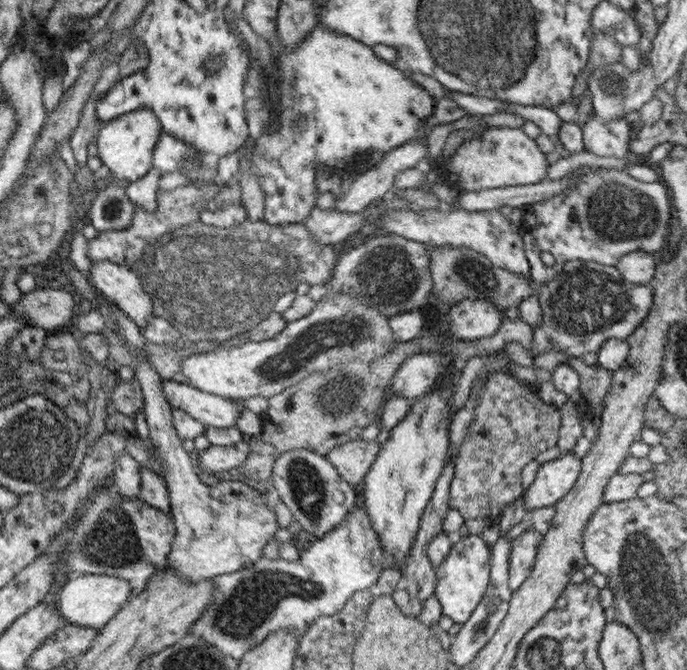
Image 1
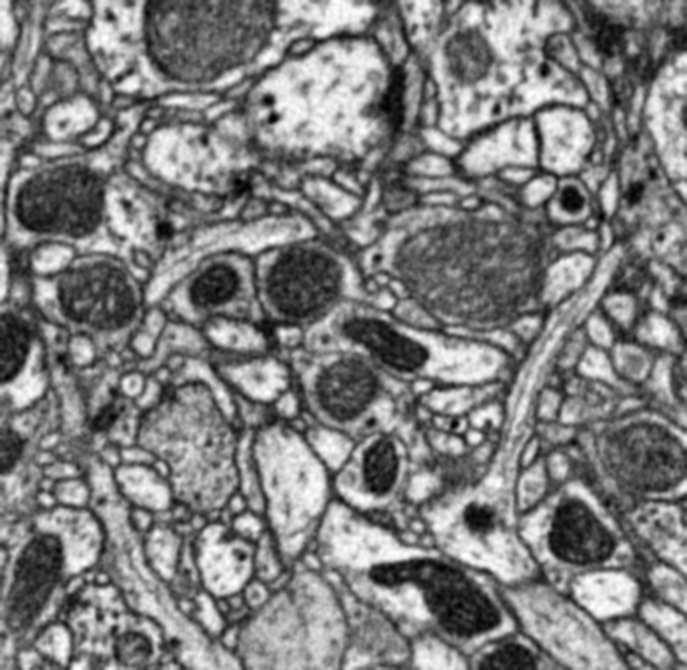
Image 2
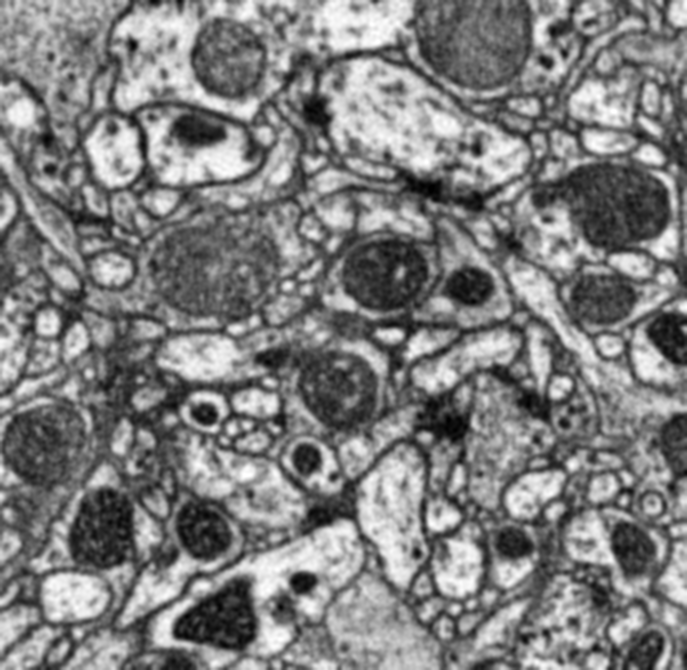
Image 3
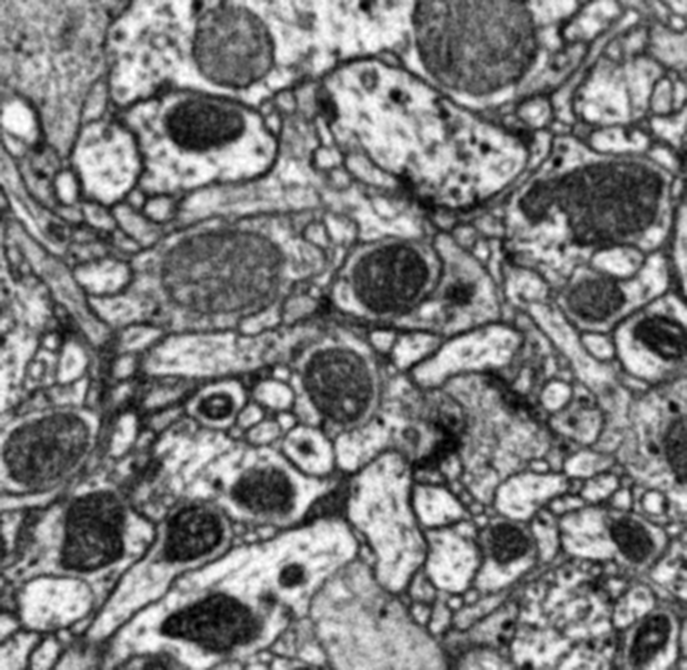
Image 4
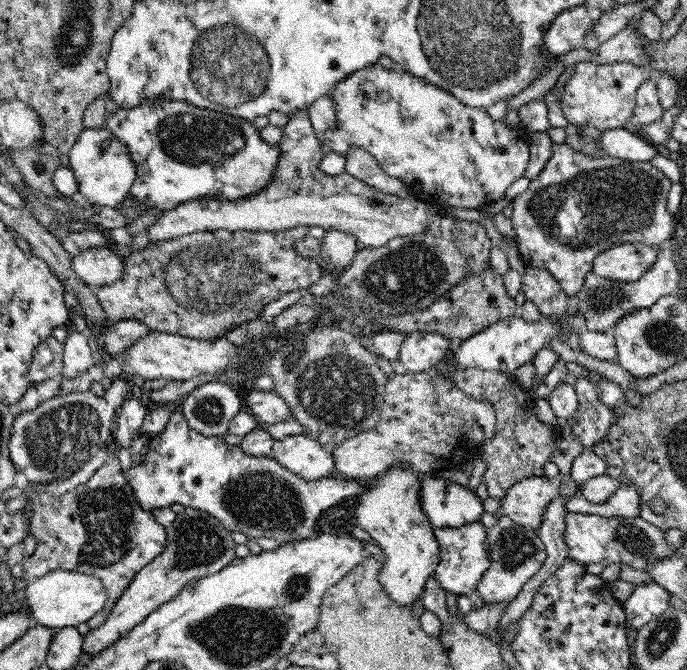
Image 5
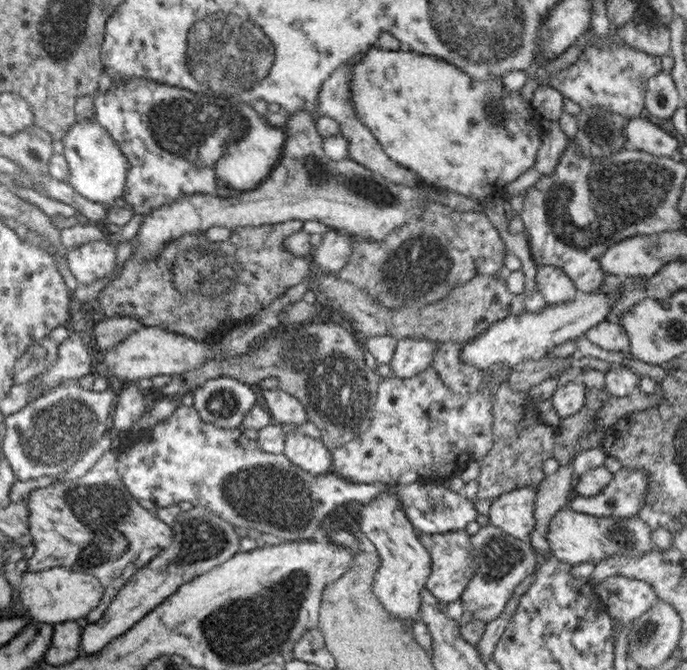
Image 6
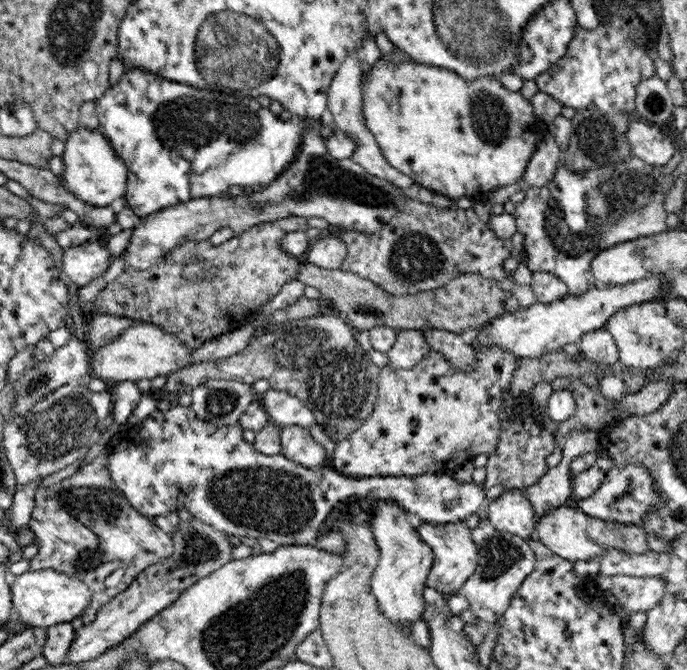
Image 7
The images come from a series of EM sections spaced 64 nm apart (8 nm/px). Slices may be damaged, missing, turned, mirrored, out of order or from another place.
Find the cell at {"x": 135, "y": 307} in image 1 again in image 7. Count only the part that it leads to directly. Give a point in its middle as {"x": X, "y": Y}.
{"x": 84, "y": 263}

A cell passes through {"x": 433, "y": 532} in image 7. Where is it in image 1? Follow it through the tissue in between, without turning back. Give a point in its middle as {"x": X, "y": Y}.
{"x": 463, "y": 580}

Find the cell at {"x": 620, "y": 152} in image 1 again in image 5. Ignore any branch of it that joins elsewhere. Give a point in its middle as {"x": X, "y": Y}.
{"x": 603, "y": 96}

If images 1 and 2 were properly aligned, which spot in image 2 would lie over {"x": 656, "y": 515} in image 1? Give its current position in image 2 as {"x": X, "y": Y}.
{"x": 28, "y": 522}

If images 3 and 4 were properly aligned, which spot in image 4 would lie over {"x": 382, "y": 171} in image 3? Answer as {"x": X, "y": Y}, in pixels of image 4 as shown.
{"x": 382, "y": 178}

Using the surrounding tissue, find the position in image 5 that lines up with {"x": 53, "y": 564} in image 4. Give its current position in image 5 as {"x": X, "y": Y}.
{"x": 71, "y": 558}

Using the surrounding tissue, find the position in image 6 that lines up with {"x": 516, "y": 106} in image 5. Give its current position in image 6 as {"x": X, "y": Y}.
{"x": 525, "y": 91}

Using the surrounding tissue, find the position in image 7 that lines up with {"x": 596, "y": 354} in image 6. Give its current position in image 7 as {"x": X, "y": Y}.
{"x": 588, "y": 359}

